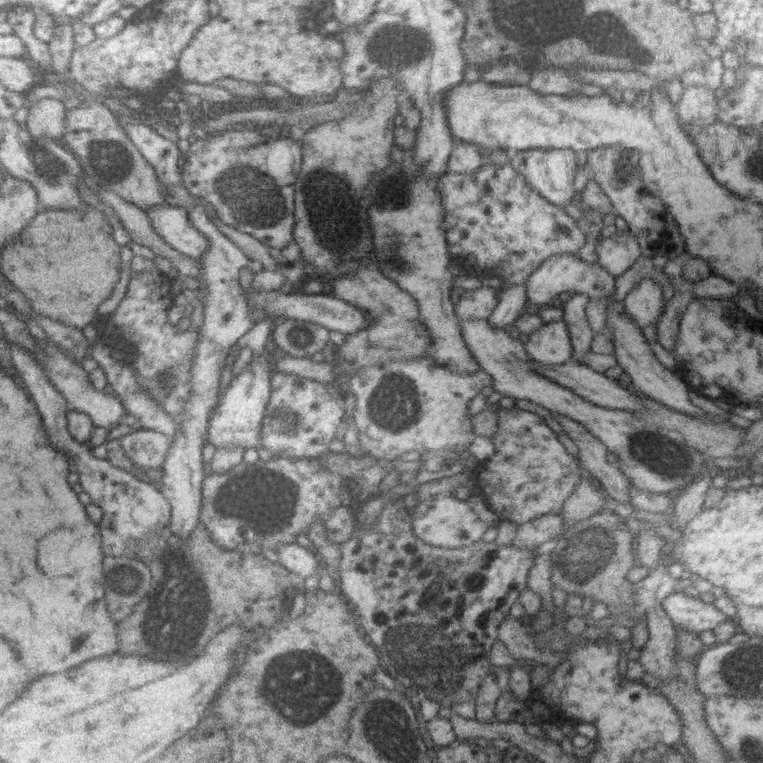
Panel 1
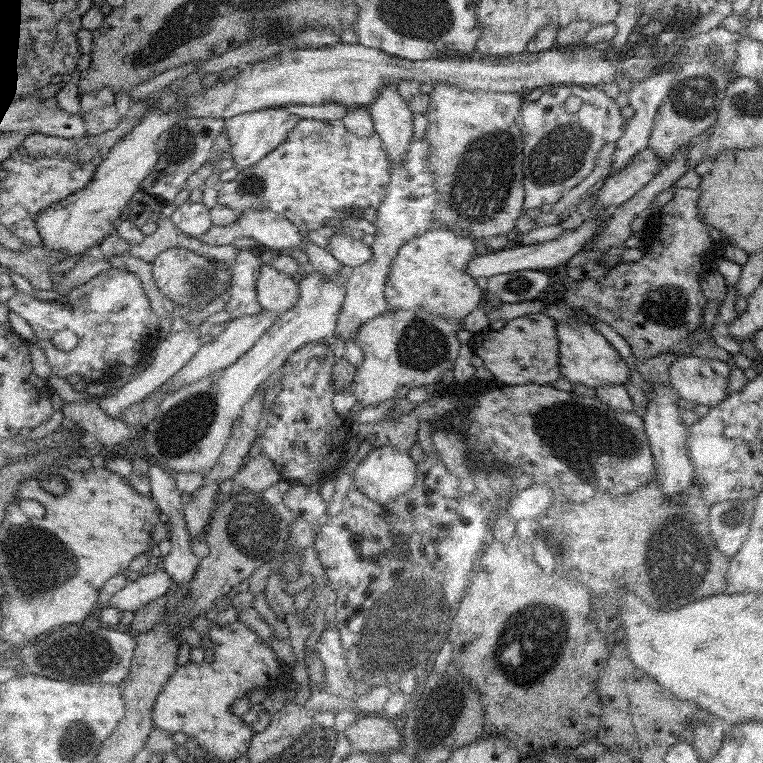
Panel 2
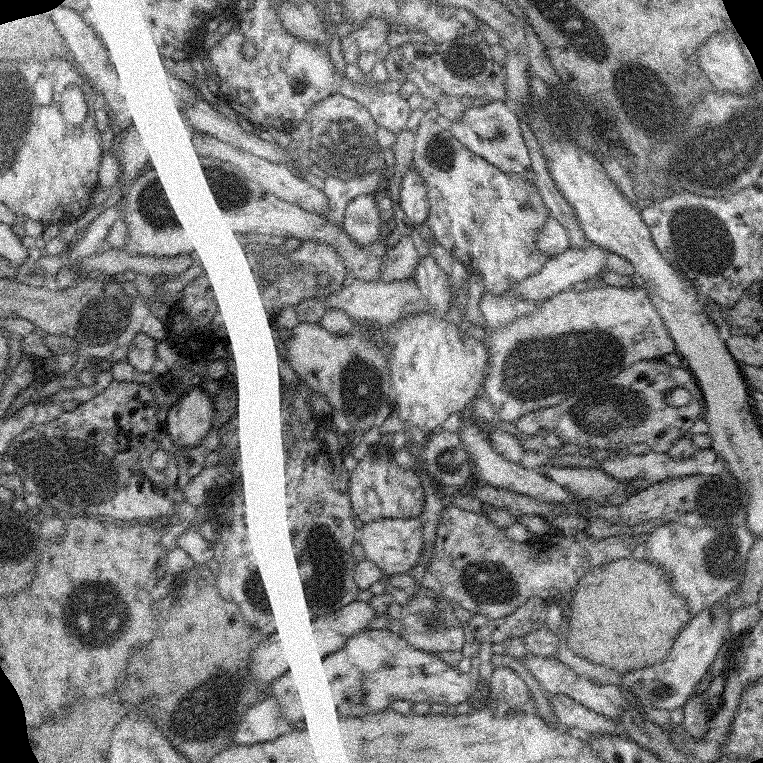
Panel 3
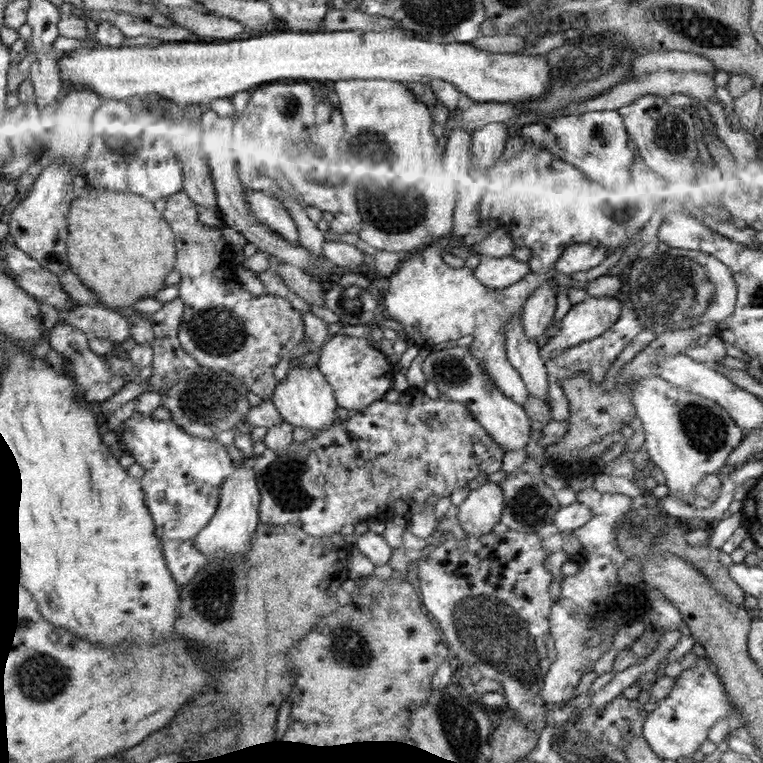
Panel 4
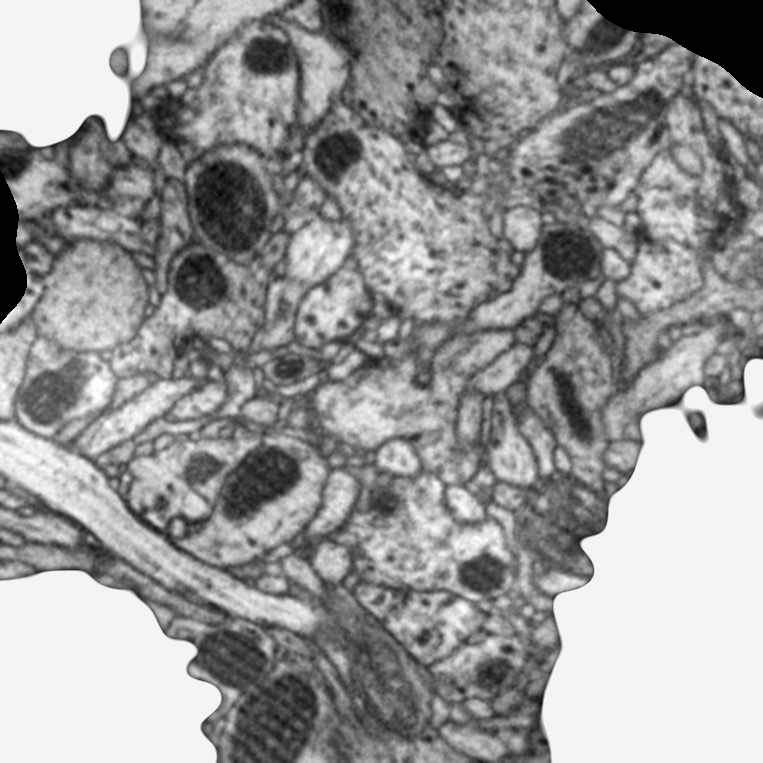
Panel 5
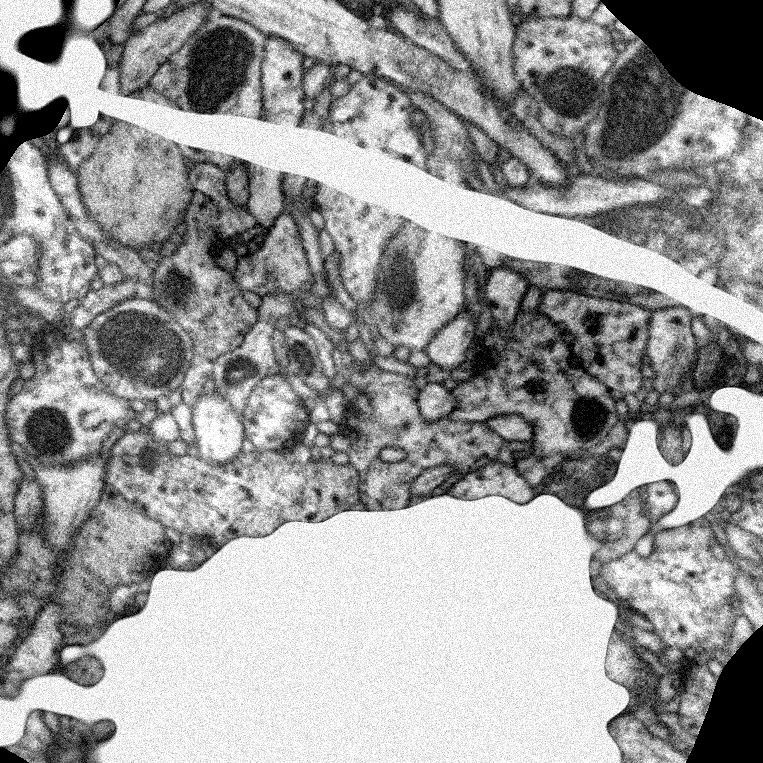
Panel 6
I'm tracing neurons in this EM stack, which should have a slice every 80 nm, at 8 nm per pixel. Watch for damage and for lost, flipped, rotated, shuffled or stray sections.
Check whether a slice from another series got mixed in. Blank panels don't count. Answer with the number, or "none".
none

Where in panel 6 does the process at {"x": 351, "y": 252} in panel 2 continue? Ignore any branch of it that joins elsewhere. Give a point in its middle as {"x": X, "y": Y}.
{"x": 436, "y": 402}

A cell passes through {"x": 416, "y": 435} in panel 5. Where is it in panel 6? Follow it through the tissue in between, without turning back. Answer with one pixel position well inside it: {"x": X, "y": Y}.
{"x": 384, "y": 412}

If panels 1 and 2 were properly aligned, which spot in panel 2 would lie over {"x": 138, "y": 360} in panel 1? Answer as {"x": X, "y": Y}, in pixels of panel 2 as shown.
{"x": 692, "y": 285}

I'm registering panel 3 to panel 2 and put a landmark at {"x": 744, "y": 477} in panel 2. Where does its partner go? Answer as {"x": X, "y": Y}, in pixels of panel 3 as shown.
{"x": 357, "y": 693}

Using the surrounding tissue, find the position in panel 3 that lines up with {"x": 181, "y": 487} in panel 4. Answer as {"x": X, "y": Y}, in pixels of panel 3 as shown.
{"x": 359, "y": 682}

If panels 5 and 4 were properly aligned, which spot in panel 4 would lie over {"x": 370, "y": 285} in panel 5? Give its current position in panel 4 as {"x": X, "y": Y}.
{"x": 378, "y": 403}

